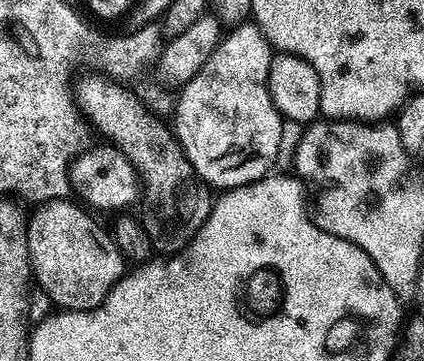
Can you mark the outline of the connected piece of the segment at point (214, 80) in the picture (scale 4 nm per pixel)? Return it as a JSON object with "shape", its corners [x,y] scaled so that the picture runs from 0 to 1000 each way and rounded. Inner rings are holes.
{"shape":[[[571,64],[542,78],[519,105],[476,191],[415,260],[417,316],[403,332],[403,346],[417,371],[417,393],[432,407],[474,499],[505,526],[528,529],[613,501],[642,471],[634,465],[663,424],[667,327],[634,249],[634,199],[646,152],[644,127],[618,97],[611,72],[604,64]]]}

